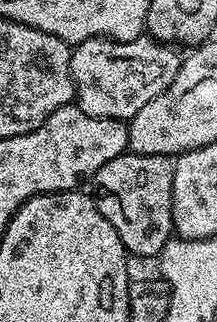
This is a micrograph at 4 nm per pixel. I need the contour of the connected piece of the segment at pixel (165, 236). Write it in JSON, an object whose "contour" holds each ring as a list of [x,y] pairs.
{"contour":[[[125,153],[106,161],[91,180],[91,190],[102,217],[114,225],[129,256],[159,256],[160,250],[173,238],[172,194],[174,162],[167,155],[134,155]]]}

